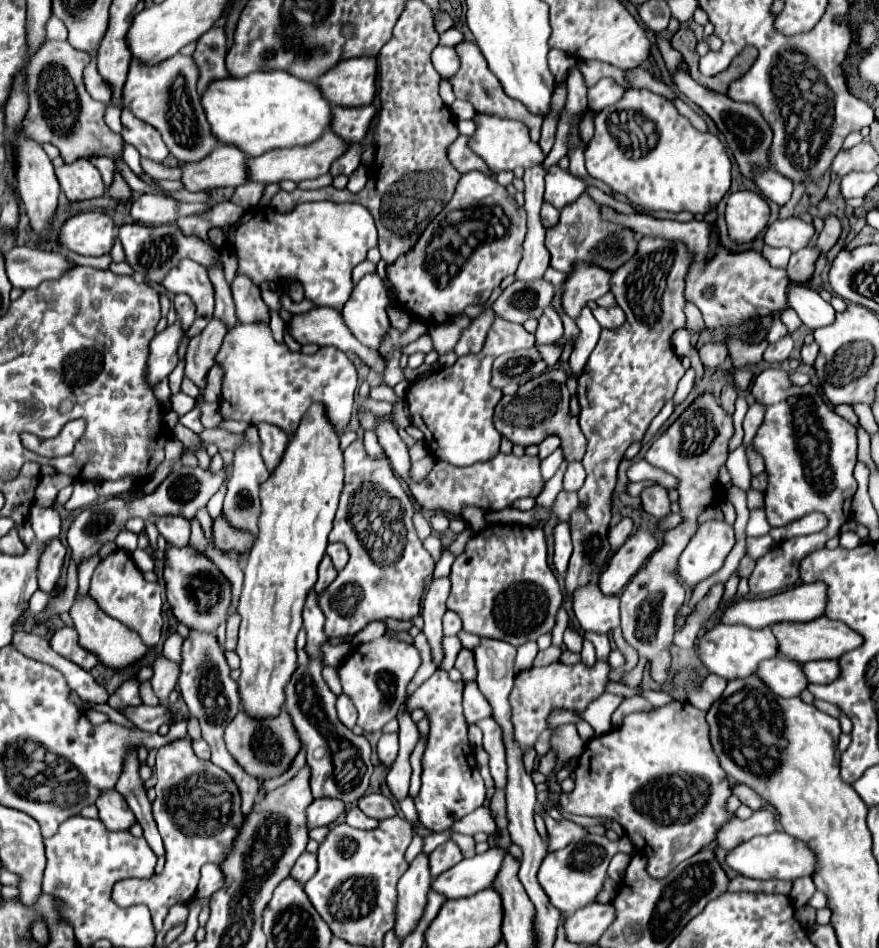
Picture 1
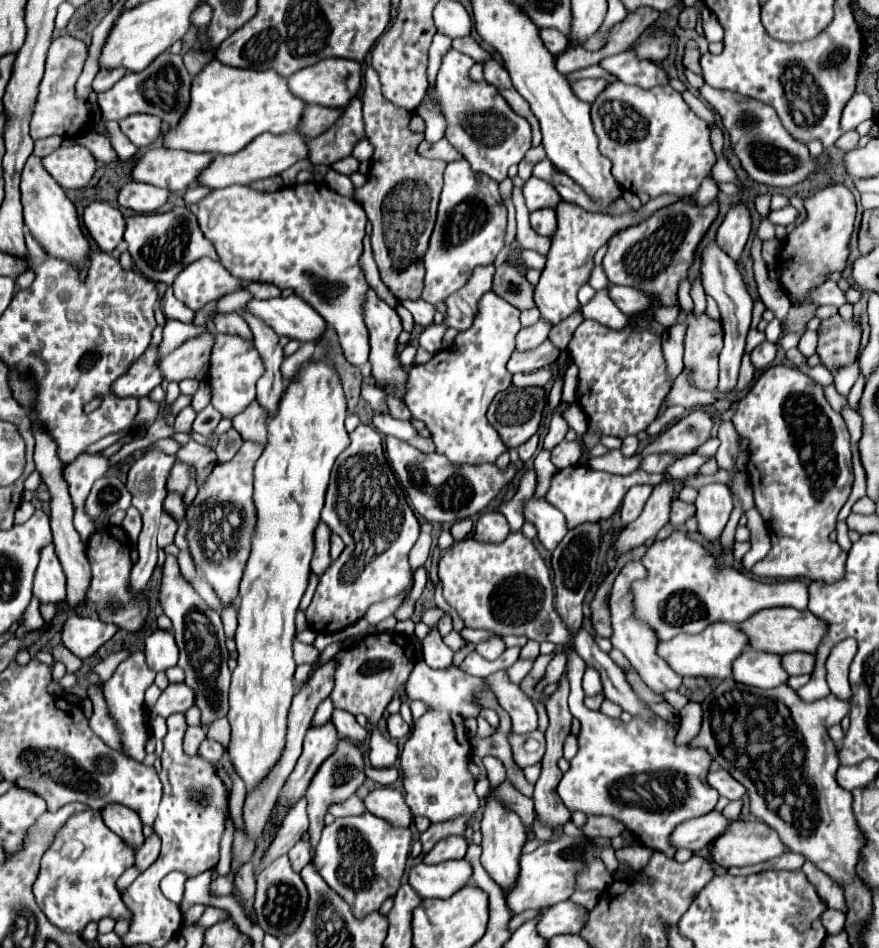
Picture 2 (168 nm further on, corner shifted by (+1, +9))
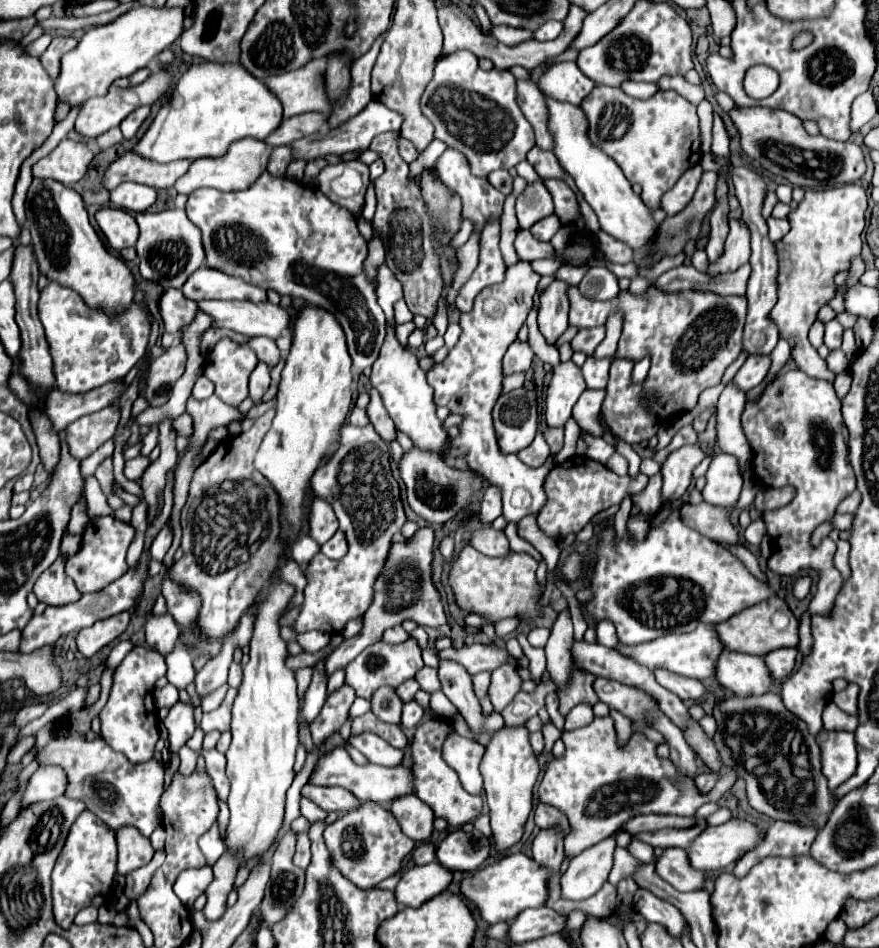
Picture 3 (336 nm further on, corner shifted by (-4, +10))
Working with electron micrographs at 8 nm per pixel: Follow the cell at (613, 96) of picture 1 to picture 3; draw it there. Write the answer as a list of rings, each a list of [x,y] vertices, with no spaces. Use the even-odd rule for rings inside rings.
[[[558,62],[548,68],[538,86],[556,100],[580,104],[582,98],[586,98],[586,94],[590,94],[590,90],[596,86],[596,82],[590,82],[590,78],[578,70],[576,62]]]

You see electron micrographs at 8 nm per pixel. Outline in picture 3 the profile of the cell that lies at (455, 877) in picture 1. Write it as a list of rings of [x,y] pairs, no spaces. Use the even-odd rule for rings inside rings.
[[[430,862],[426,866],[408,868],[396,886],[396,900],[404,906],[418,908],[426,900],[444,892],[452,882],[452,870],[440,866],[440,862]]]

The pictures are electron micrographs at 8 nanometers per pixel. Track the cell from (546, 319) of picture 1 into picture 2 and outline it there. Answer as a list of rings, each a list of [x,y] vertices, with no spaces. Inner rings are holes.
[[[543,319],[537,321],[533,327],[525,327],[525,329],[521,329],[521,331],[517,333],[515,349],[517,349],[517,351],[531,351],[531,349],[539,347],[539,345],[547,339],[549,331],[551,331],[551,325],[545,323]]]

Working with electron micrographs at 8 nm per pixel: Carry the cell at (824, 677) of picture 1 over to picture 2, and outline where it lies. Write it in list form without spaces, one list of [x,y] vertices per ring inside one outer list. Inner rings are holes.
[[[787,653],[781,657],[781,665],[789,675],[801,675],[813,671],[813,655],[811,653]]]

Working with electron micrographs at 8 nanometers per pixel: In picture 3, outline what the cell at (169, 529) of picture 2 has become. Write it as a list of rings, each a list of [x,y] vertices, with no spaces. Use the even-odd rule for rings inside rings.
[[[164,524],[164,528],[158,532],[158,536],[154,538],[154,542],[152,542],[152,546],[150,546],[152,558],[158,560],[158,562],[162,562],[162,558],[164,558],[164,554],[168,552],[170,546],[172,546],[172,530],[170,530],[170,526]]]

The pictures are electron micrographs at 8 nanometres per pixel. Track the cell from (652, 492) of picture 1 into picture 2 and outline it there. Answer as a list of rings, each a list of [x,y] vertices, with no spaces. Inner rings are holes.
[[[673,499],[673,505],[671,505],[671,523],[675,527],[681,527],[685,525],[687,519],[691,519],[695,515],[695,505],[693,503],[685,503],[681,499]]]

